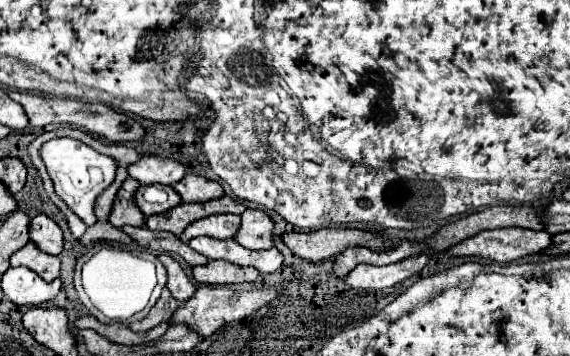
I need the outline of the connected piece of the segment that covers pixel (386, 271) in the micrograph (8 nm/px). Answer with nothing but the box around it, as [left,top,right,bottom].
[346,253,428,289]

